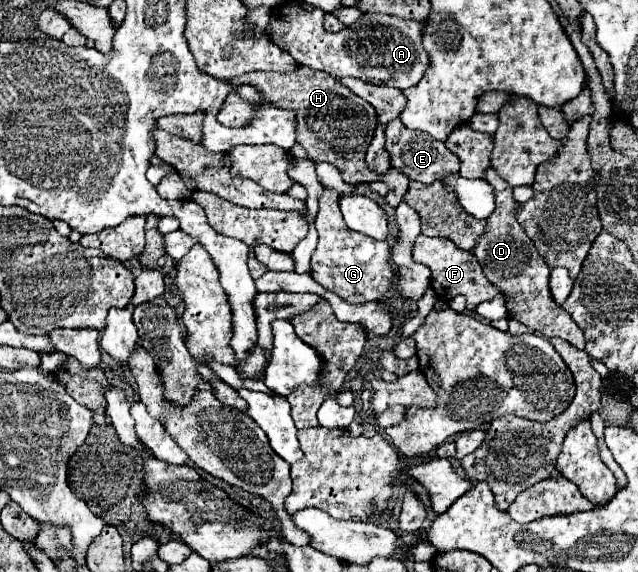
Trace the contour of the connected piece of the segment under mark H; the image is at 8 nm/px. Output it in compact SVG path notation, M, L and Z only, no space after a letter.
M298 65L288 75L274 71L250 71L232 79L232 83L250 83L256 89L260 87L268 103L284 109L294 109L298 121L296 143L300 143L308 151L312 161L328 161L336 165L346 183L384 181L390 187L385 200L392 207L398 207L398 203L404 199L410 183L406 175L400 175L396 167L390 167L386 175L376 175L376 171L368 171L368 165L364 161L366 149L378 123L376 109L368 105L366 99L360 99L358 95L348 91L348 87L330 77L326 71L316 71L304 65Z

